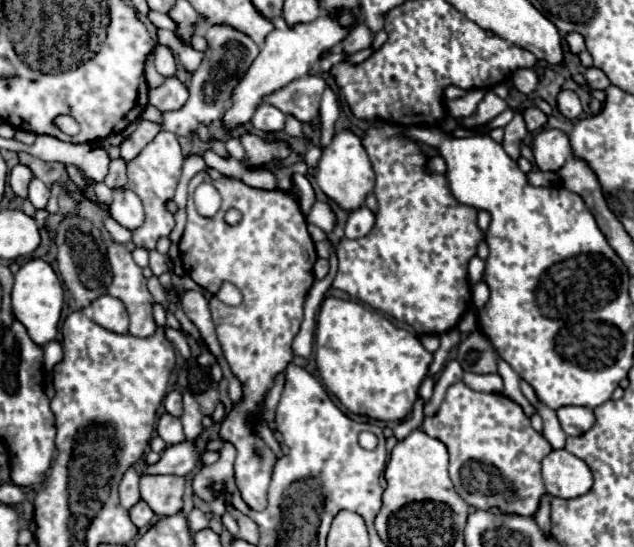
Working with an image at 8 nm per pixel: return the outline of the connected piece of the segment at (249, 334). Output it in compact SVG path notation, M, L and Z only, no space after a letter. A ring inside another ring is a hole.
M197 173L189 181L187 193L187 225L179 241L187 275L213 295L223 283L233 283L243 295L239 307L211 307L223 355L243 385L243 401L227 413L219 435L223 441L231 441L237 447L235 479L239 491L245 503L259 511L267 505L267 487L275 455L255 437L251 423L257 421L263 397L271 389L275 375L285 371L293 361L291 343L299 333L305 295L315 281L313 265L317 261L317 251L295 191L255 189L233 177L211 181L207 173ZM201 183L211 183L223 197L221 209L211 219L201 217L193 205L193 191ZM229 209L239 209L243 219L237 225L225 221Z

